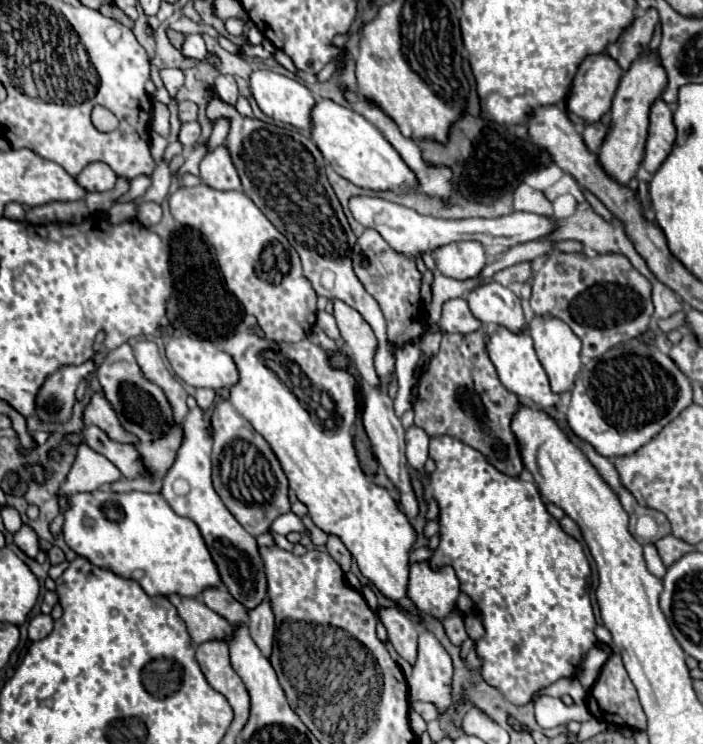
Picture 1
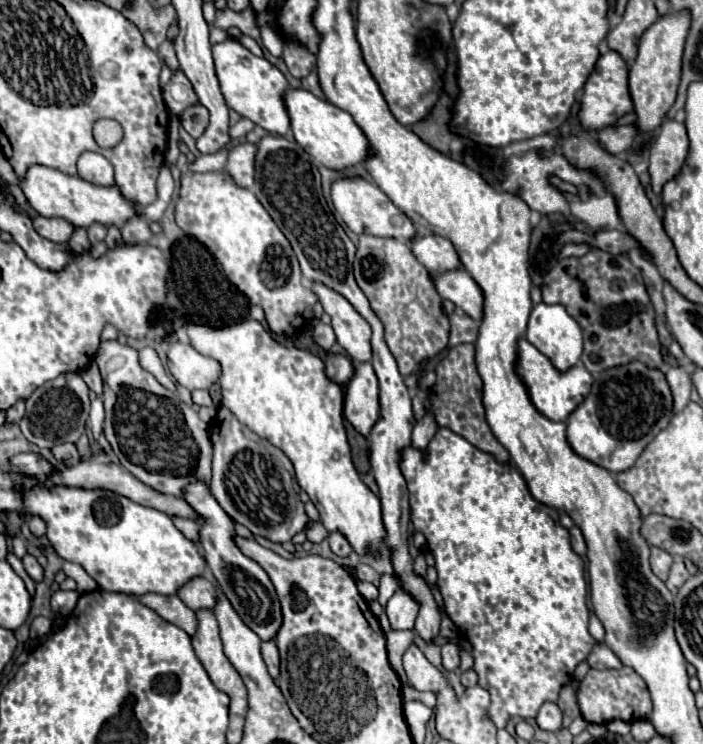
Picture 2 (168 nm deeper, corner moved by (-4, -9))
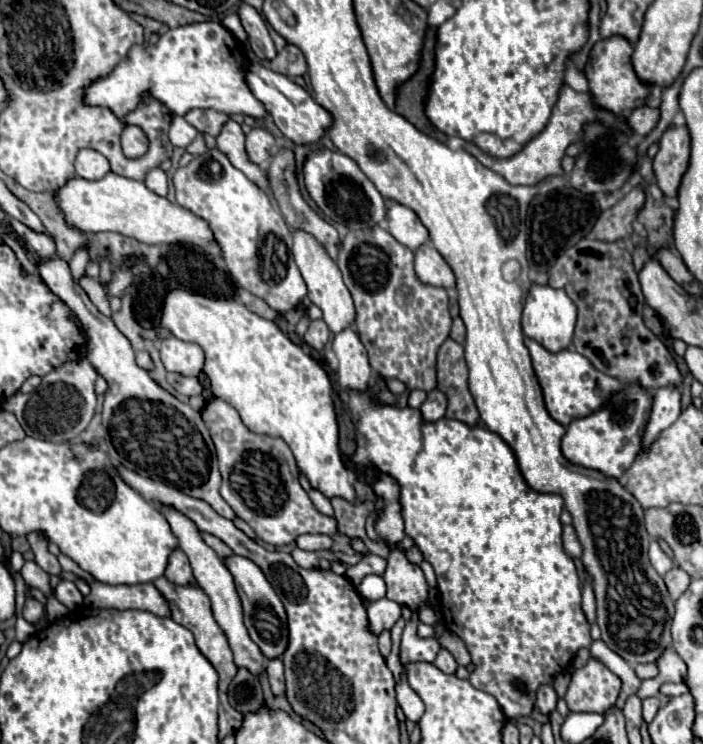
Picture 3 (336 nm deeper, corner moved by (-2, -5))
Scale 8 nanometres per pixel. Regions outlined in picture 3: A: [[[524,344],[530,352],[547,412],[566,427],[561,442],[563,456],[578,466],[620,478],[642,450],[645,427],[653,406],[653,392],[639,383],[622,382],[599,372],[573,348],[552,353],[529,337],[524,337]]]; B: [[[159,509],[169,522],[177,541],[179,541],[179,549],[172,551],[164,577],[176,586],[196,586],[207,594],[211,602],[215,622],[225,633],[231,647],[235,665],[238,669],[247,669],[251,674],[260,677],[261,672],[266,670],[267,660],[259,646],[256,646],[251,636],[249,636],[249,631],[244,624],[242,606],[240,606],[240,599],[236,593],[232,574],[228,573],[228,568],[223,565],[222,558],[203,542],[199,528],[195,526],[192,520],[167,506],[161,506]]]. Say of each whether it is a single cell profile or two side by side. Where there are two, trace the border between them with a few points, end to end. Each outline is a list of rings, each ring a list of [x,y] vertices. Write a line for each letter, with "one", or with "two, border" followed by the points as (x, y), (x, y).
A: two, border (623, 382), (623, 385), (613, 391), (596, 409), (575, 417), (565, 426)
B: two, border (179, 549), (186, 556), (198, 586)

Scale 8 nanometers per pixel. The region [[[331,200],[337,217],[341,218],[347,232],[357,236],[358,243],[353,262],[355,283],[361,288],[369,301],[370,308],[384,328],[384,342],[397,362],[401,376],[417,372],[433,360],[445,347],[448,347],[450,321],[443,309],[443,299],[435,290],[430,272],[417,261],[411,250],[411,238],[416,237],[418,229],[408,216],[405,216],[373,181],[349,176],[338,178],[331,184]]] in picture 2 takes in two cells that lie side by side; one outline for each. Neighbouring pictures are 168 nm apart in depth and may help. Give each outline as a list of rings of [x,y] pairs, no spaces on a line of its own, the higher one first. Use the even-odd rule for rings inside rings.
[[[359,176],[338,178],[331,184],[330,192],[335,214],[341,218],[347,232],[356,236],[367,234],[382,238],[403,238],[406,241],[416,237],[418,229],[414,222],[405,216],[373,181]]]
[[[361,234],[357,236],[358,243],[353,262],[355,283],[361,288],[369,301],[370,308],[384,328],[384,342],[397,362],[401,376],[409,376],[417,372],[433,360],[445,347],[448,347],[450,321],[443,309],[443,299],[435,290],[430,272],[417,261],[411,250],[410,241],[403,238],[382,238]]]

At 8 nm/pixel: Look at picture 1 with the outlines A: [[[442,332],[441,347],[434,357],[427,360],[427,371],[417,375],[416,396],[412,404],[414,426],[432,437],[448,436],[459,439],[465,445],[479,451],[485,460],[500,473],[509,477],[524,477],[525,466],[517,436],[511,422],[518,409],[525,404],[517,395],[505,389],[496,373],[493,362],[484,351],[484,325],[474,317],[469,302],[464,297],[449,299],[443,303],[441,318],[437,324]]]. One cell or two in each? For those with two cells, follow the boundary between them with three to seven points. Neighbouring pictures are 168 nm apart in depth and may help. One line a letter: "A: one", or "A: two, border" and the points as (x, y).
A: two, border (482, 330), (477, 329), (466, 333), (442, 332)

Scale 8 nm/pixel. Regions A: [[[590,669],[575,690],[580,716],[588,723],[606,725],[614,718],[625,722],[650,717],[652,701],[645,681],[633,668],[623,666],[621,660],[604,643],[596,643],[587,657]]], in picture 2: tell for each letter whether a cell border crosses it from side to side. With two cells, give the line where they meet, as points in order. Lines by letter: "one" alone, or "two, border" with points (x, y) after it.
A: two, border (622, 666), (619, 668), (590, 669)

